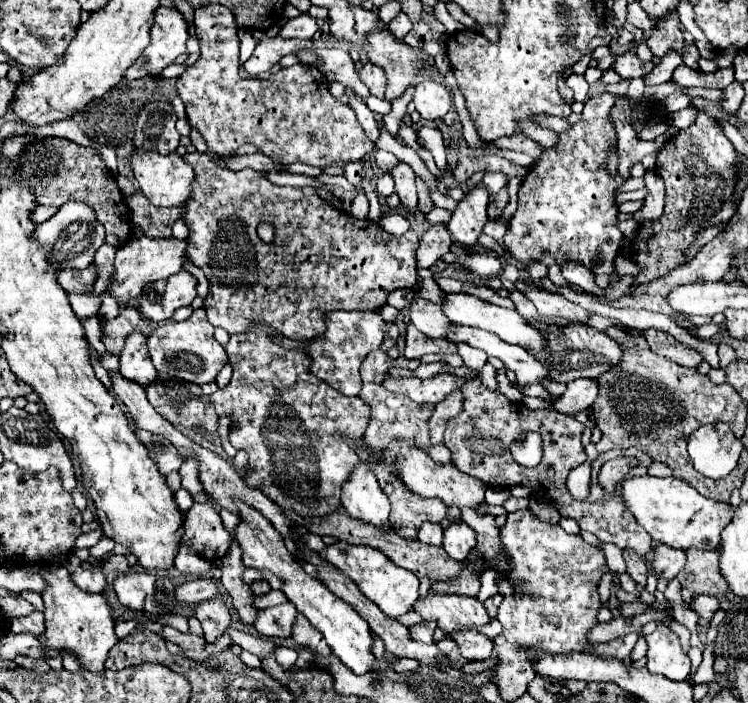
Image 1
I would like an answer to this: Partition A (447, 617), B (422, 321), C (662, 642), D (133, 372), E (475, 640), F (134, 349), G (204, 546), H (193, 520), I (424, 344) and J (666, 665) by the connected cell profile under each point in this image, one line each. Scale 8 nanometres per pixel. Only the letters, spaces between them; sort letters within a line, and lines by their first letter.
A
B
C J
D F
E
G H
I

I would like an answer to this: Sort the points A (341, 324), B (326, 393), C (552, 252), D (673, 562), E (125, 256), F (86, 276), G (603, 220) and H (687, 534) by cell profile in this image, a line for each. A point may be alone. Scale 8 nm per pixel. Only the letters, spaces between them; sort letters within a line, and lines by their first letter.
A
B
C G
D
E
F
H

